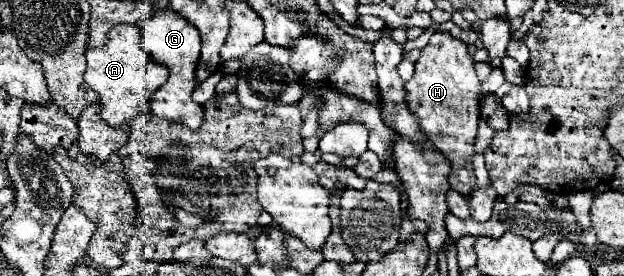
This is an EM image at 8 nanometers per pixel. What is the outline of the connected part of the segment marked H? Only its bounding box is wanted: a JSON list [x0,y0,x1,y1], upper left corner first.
[404,32,480,174]

